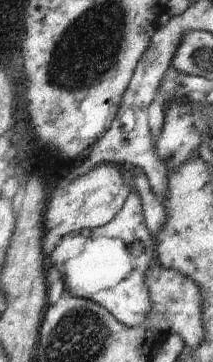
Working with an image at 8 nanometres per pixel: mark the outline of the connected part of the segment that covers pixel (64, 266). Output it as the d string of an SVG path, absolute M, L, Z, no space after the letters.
M134 191L107 225L62 237L46 265L52 276L62 278L65 291L73 297L85 298L104 307L125 327L140 328L152 310L145 276L157 262L155 246L155 237L145 223L141 198Z

